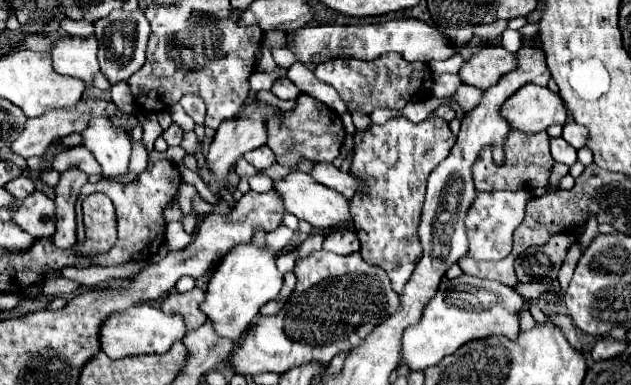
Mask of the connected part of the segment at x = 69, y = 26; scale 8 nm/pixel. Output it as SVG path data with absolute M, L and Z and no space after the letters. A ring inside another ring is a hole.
M64 19L64 21L60 23L60 27L62 27L68 35L74 33L76 37L90 37L90 35L94 33L94 25L88 23L88 21L68 21L68 19Z

